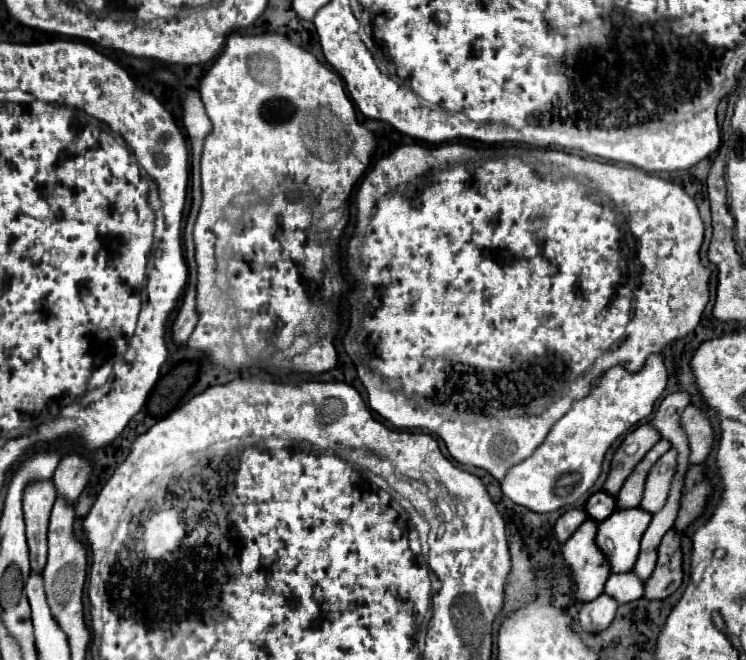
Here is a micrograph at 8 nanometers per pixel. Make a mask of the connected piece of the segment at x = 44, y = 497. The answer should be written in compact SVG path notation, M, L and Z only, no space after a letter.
M52 480L36 482L24 492L24 520L26 520L26 542L30 550L32 572L42 572L46 562L46 530L50 510L56 500Z

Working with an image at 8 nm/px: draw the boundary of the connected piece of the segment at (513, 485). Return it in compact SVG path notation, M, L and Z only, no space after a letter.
M660 354L650 356L638 374L630 374L622 366L608 370L592 394L574 402L572 408L552 426L544 444L530 458L516 464L508 472L506 480L502 482L502 492L514 504L520 504L538 514L572 506L594 486L602 470L604 454L612 442L626 434L634 424L650 416L654 402L666 388L666 380L668 374Z

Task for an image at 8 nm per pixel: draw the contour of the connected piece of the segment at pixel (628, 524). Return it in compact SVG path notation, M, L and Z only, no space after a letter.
M630 508L616 510L598 524L596 544L602 550L602 554L606 554L606 540L614 542L614 552L606 554L612 574L632 570L636 554L640 552L640 534L644 534L644 530L648 528L650 518L652 516L642 508Z

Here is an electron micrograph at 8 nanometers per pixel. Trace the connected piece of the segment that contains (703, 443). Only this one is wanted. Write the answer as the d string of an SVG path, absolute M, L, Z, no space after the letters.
M686 406L682 416L680 416L680 426L688 436L690 444L690 464L702 464L712 448L714 440L714 430L708 422L708 418L696 408L696 406Z

